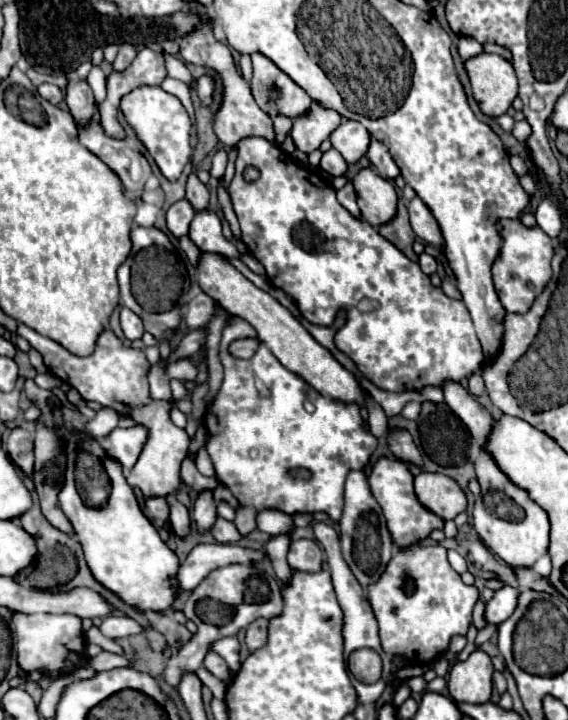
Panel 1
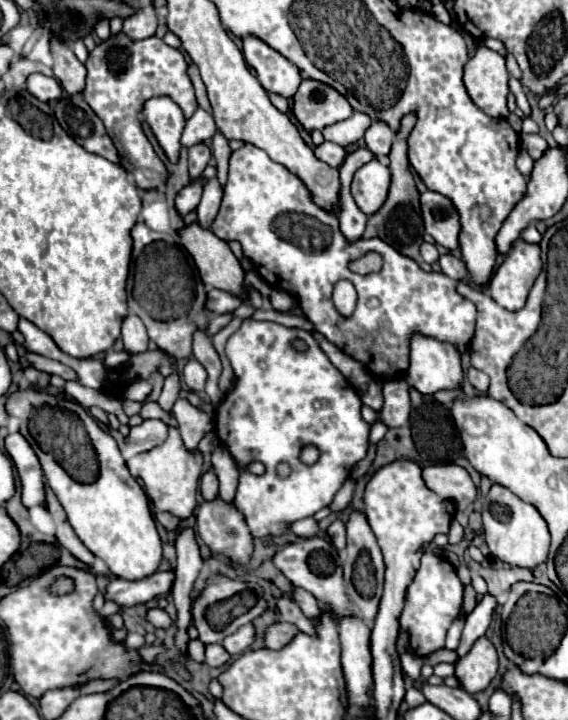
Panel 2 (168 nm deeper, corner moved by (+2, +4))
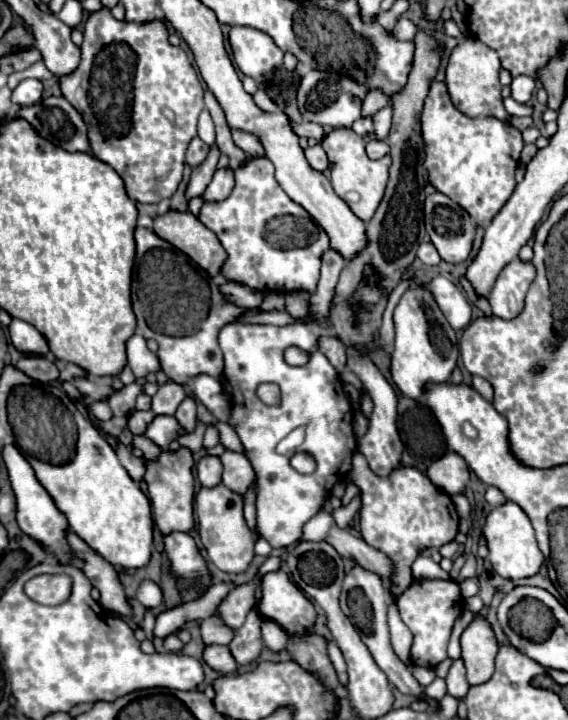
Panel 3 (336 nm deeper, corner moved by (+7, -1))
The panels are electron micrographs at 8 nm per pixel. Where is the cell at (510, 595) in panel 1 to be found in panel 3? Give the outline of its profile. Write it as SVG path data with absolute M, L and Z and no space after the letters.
M454 660L448 676L446 676L446 684L448 684L448 694L454 696L456 700L466 698L466 692L470 688L468 680L466 680L466 670L464 670L464 662L462 660Z

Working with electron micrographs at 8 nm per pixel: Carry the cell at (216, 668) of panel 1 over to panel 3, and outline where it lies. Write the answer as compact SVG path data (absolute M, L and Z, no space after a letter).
M220 644L206 646L204 660L210 668L214 668L220 674L234 674L238 670L238 664L228 646L220 646Z

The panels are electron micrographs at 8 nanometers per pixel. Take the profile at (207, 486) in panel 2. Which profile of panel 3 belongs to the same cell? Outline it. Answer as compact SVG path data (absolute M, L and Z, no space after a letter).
M202 456L198 462L196 462L196 476L198 480L202 482L202 486L206 488L212 488L216 484L220 484L222 480L222 462L218 456Z

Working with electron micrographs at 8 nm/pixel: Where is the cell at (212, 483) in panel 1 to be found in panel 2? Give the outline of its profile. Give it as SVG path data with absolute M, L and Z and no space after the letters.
M177 399L173 405L173 413L179 423L181 439L189 451L197 451L197 443L201 437L213 429L213 417L199 411L185 399Z

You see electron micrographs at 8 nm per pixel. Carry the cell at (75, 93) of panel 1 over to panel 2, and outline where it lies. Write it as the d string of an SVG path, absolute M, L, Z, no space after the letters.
M51 39L51 55L53 55L53 71L55 79L69 95L79 95L85 89L85 65L77 61L73 51L65 43L53 43Z

